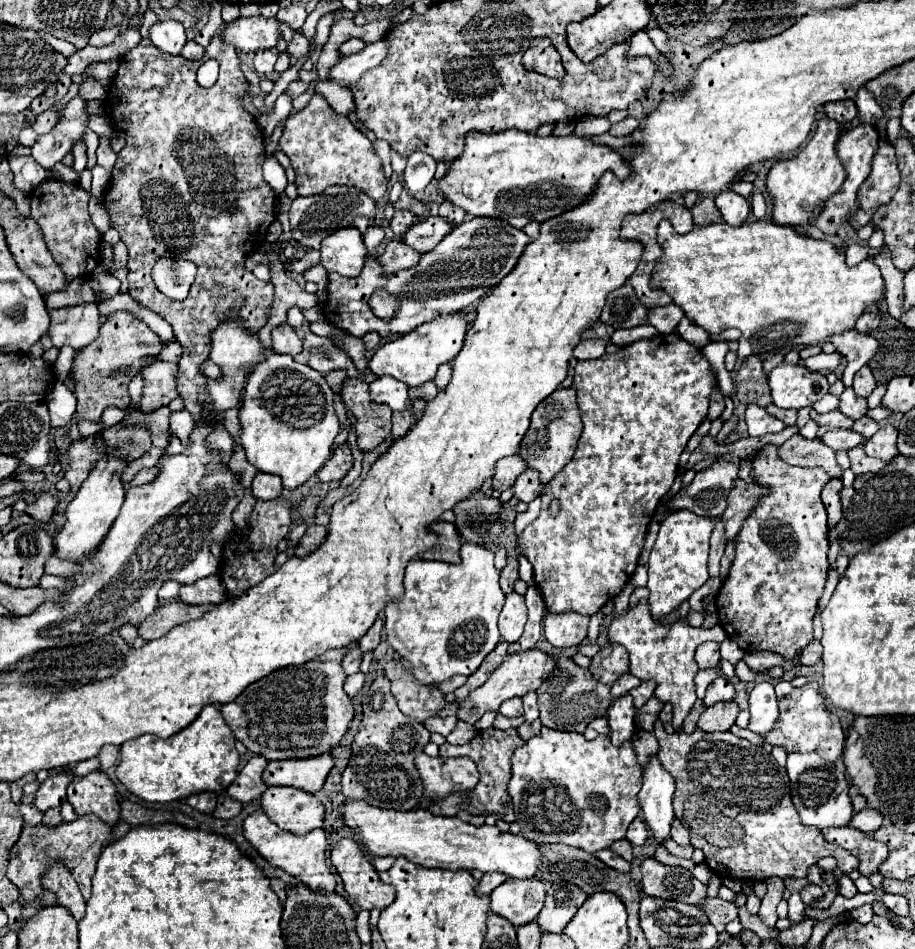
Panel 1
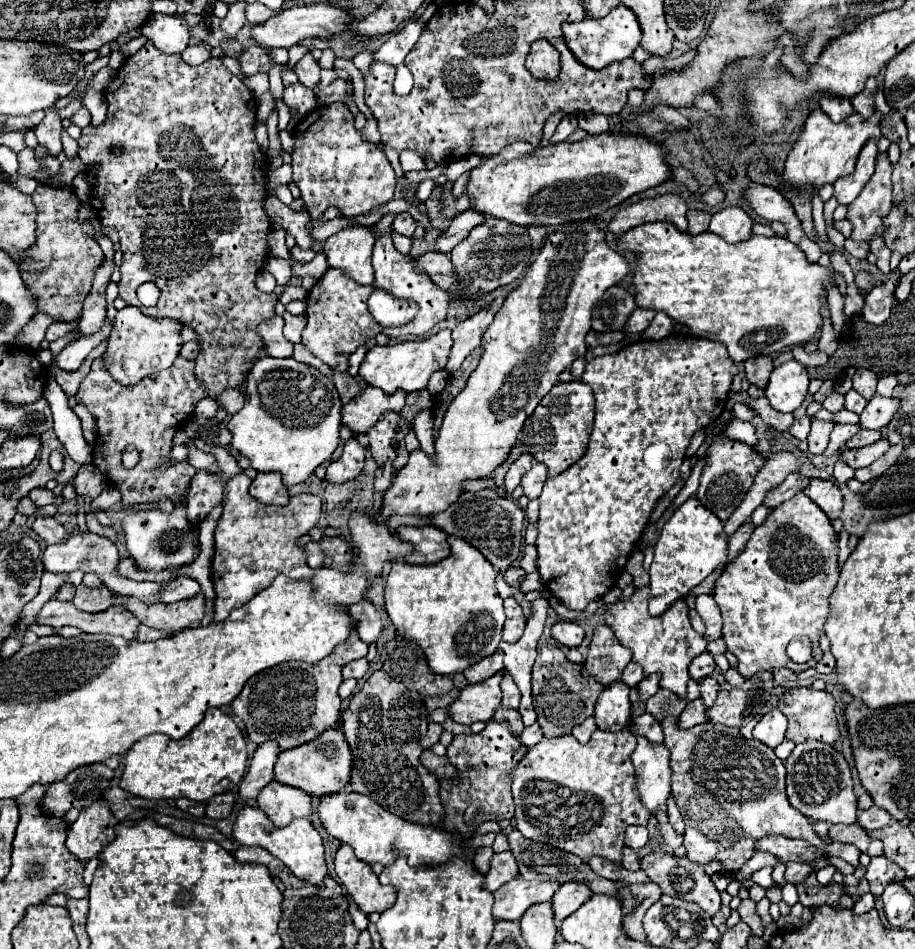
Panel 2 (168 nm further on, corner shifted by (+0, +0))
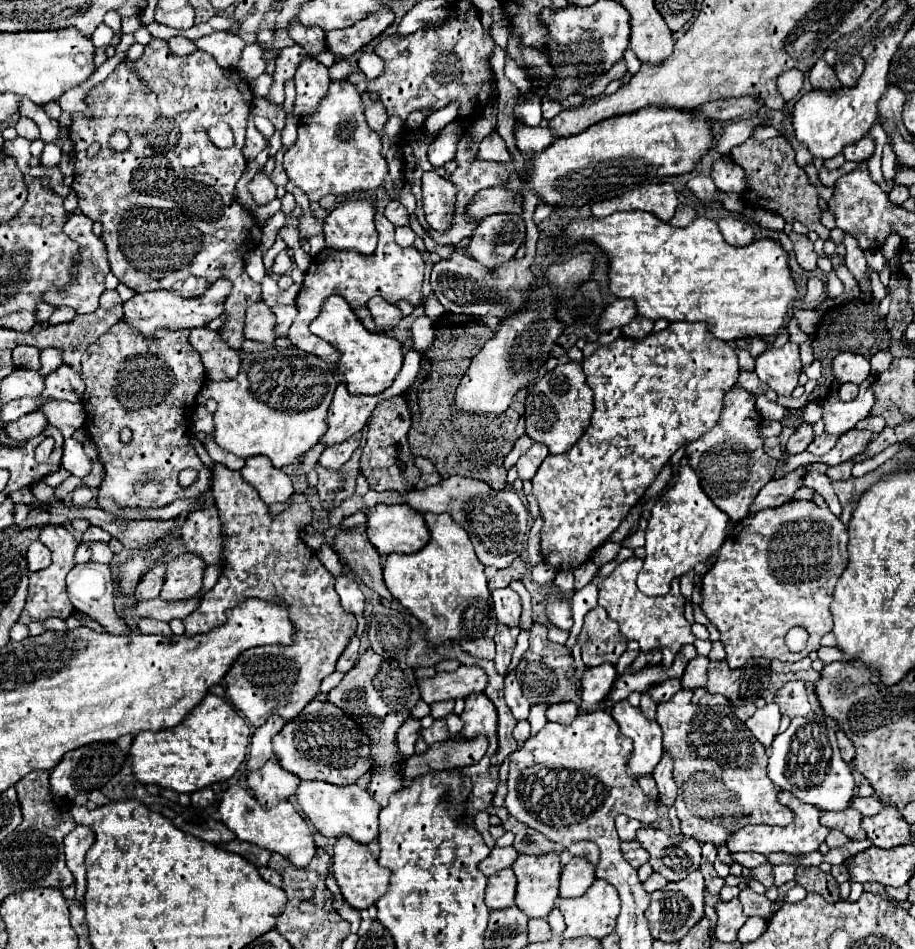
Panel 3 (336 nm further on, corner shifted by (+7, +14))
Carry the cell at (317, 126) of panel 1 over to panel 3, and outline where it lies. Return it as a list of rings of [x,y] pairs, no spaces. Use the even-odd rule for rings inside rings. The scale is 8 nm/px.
[[[341,80],[329,86],[325,102],[317,114],[299,120],[295,146],[285,154],[285,172],[309,200],[319,202],[323,196],[355,196],[381,186],[387,174],[387,162],[381,156],[381,138],[365,122],[365,106],[355,84]]]

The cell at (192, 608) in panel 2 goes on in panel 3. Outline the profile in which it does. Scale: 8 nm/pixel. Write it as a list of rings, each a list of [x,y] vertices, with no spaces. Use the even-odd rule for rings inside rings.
[[[179,554],[167,564],[161,598],[185,600],[195,596],[203,586],[205,562],[197,554]]]

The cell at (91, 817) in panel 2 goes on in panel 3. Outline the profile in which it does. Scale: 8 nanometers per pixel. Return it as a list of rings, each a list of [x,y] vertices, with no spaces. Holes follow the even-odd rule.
[[[75,826],[71,834],[65,836],[65,856],[67,856],[67,868],[75,876],[75,898],[83,904],[85,896],[85,854],[93,846],[95,834],[87,826]]]

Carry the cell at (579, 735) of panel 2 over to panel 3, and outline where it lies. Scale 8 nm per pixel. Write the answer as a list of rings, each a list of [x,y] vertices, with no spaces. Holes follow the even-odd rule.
[[[559,702],[559,704],[553,704],[547,708],[547,720],[549,722],[559,722],[559,724],[571,724],[573,718],[579,714],[579,708],[577,704],[571,704],[571,702]]]

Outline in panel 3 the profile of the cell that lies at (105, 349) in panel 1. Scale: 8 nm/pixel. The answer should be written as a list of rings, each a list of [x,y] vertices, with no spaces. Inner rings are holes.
[[[221,278],[221,280],[213,282],[209,286],[209,290],[205,290],[205,294],[201,294],[197,298],[183,298],[183,296],[179,296],[175,292],[167,292],[167,290],[135,294],[131,300],[125,302],[123,322],[129,322],[129,326],[139,328],[143,334],[153,334],[153,330],[159,326],[169,326],[171,330],[205,326],[223,314],[223,304],[225,304],[229,292],[231,292],[231,282]]]

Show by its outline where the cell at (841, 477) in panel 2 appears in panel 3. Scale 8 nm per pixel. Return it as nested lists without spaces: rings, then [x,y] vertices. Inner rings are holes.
[[[847,460],[847,462],[839,464],[839,466],[831,466],[827,470],[827,476],[831,480],[847,480],[847,478],[851,478],[851,468],[853,468],[853,464],[851,464],[851,460]]]

